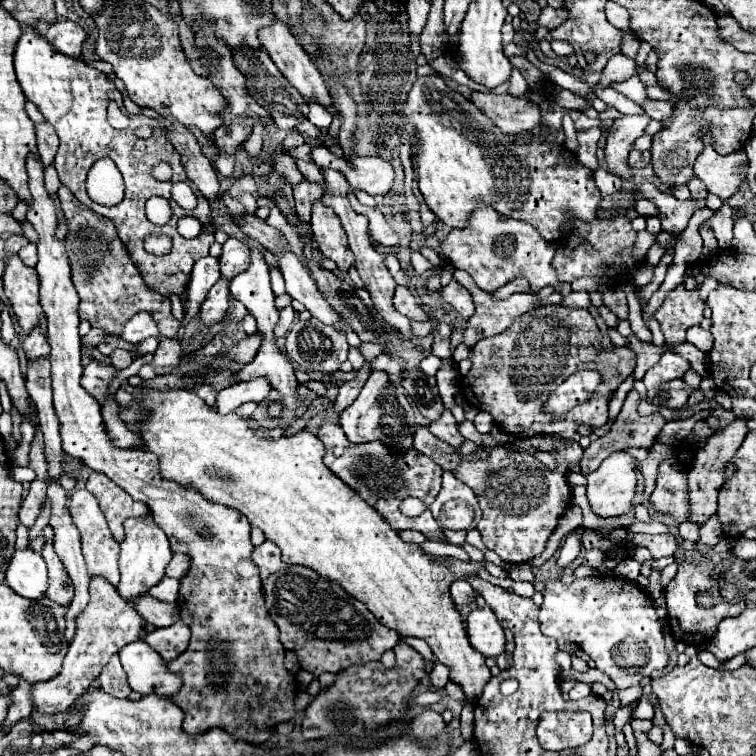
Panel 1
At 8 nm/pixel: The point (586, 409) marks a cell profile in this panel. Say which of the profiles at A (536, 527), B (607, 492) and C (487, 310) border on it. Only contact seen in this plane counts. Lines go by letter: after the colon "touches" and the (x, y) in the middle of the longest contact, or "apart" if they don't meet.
A: touches (559, 436)
B: apart
C: touches (505, 329)

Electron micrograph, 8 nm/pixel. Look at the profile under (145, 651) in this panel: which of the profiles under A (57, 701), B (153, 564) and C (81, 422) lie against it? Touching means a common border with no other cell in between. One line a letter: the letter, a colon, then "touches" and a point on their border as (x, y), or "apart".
A: touches (128, 643)
B: apart
C: touches (179, 676)

